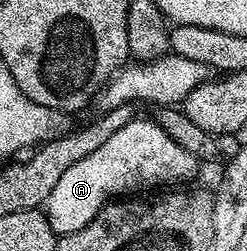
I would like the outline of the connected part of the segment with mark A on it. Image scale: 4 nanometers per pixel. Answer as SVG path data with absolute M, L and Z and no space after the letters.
M134 119L116 131L111 139L95 147L91 155L84 156L77 163L72 163L67 171L63 171L63 175L49 195L43 212L48 217L54 233L74 233L79 231L79 227L87 227L87 223L91 223L91 219L95 219L95 215L99 215L101 208L110 201L124 198L126 195L140 194L137 193L140 189L156 190L158 187L168 186L165 185L168 181L185 181L196 169L199 169L199 162L187 151L183 151L183 147L179 147L179 143L175 143L175 139L171 139L171 135L167 135L167 131L163 131L163 127L159 127L156 120Z

